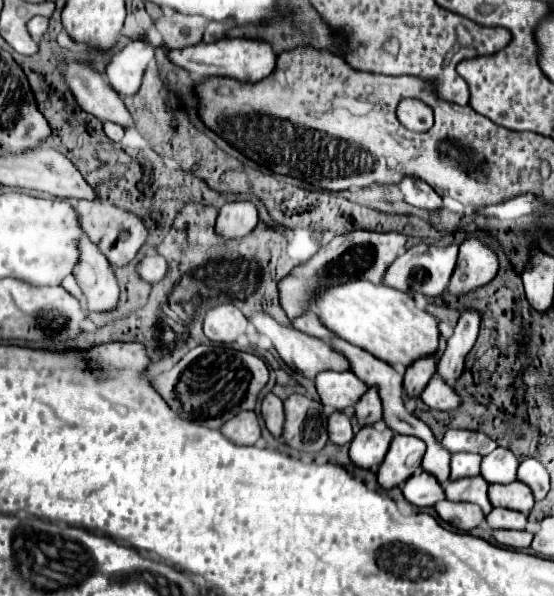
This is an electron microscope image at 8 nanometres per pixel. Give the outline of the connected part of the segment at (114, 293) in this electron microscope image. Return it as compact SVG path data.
M84 234L80 240L80 262L74 268L74 278L82 288L90 312L112 312L118 306L120 288L112 266Z

